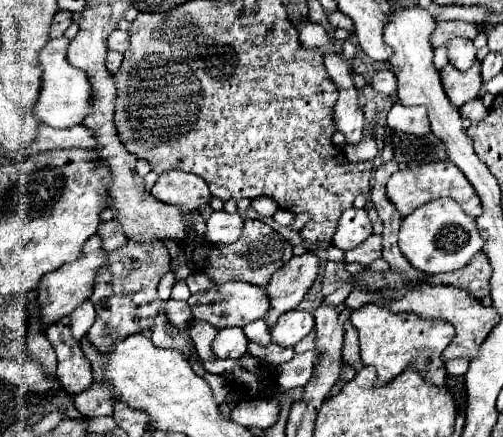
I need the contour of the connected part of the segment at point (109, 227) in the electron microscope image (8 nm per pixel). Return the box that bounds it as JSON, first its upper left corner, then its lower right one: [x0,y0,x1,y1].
[98,221,128,251]

